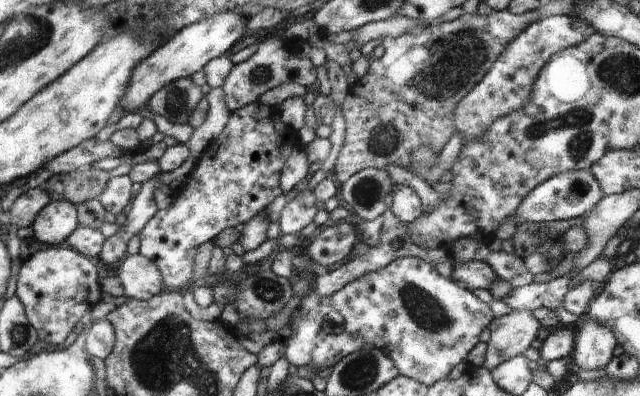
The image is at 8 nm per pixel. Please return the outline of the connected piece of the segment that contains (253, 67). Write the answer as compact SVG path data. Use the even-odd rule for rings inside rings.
M273 37L267 38L261 43L252 57L249 57L242 63L233 65L229 76L222 84L226 96L227 106L235 111L248 104L255 103L261 94L265 94L267 90L275 88L283 84L283 82L297 82L306 87L311 87L317 82L315 66L310 59L301 58L299 54L295 54L287 48L287 45L281 39Z

